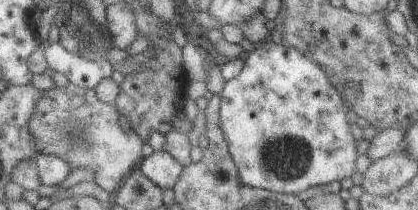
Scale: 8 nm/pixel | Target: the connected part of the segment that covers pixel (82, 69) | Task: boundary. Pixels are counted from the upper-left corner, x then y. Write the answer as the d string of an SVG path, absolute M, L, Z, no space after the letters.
M45 44L43 56L50 69L62 73L68 82L81 88L93 88L113 72L111 63L105 57L87 60L67 52L58 44Z

